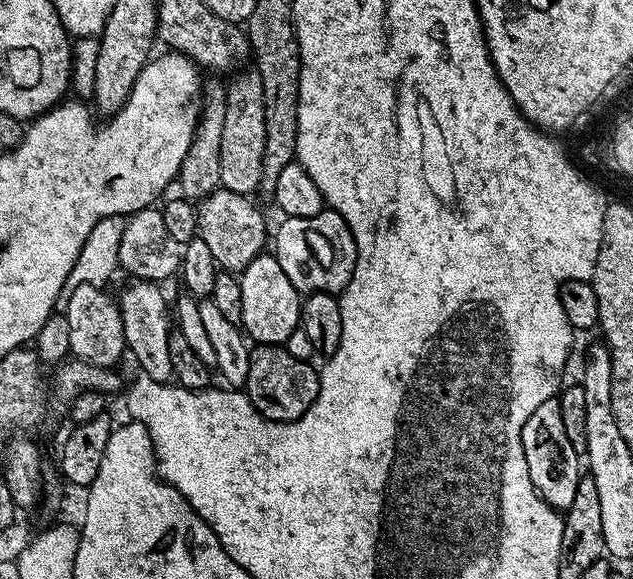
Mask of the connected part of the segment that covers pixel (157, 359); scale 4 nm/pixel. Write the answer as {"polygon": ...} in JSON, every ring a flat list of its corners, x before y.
{"polygon":[[130,280,123,291,117,295,117,304,123,321,126,348,134,355,140,372,159,383,172,380,171,355,167,341,171,330,171,317,166,313,167,303,160,287,152,280]]}

